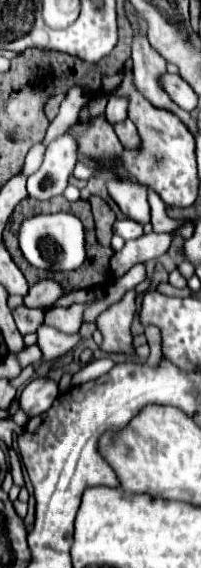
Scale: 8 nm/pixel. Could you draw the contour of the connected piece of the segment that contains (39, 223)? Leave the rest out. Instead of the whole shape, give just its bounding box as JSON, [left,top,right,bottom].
[19,214,85,270]

